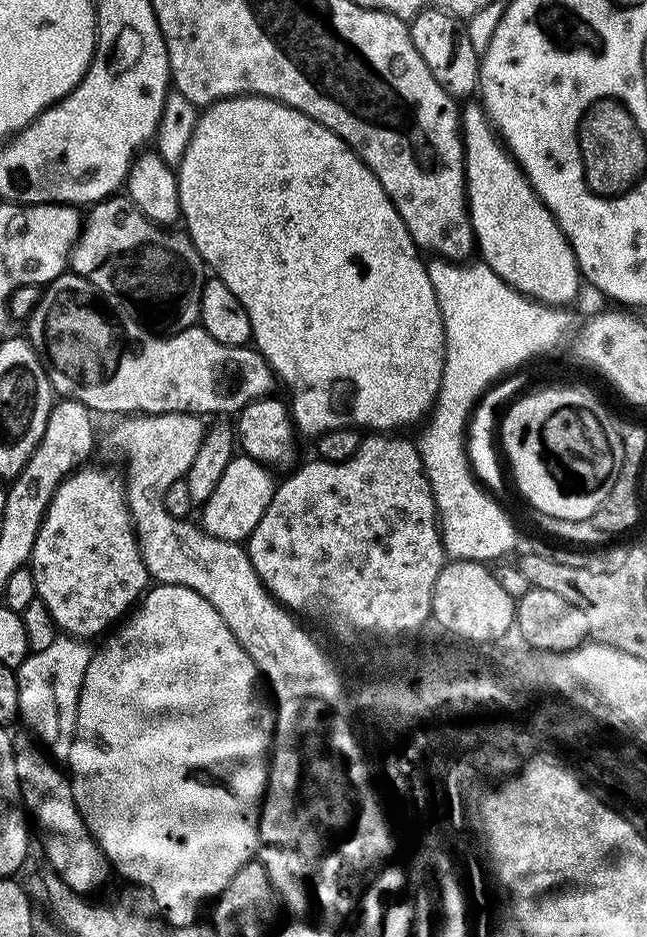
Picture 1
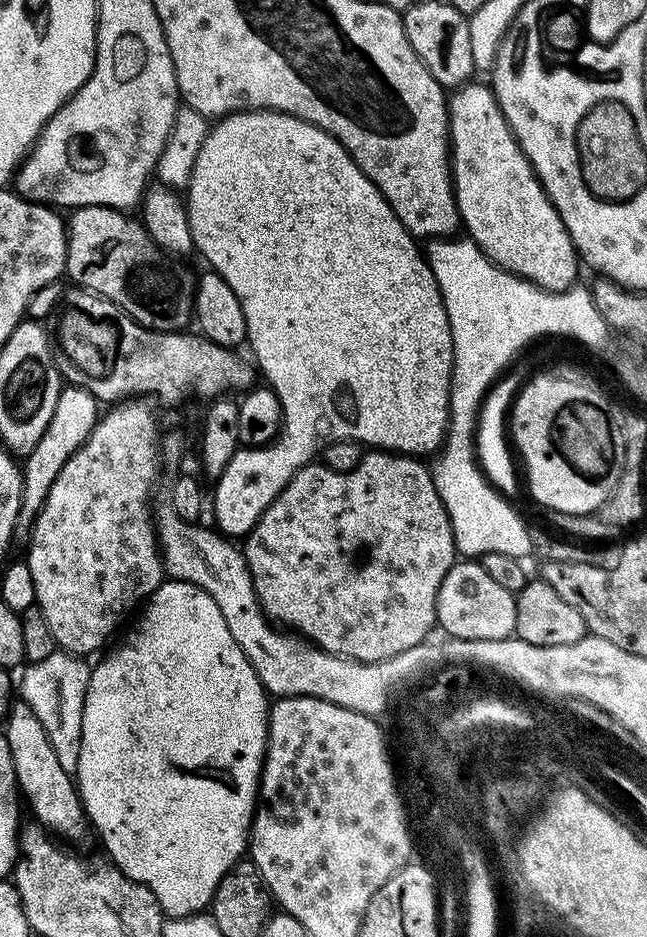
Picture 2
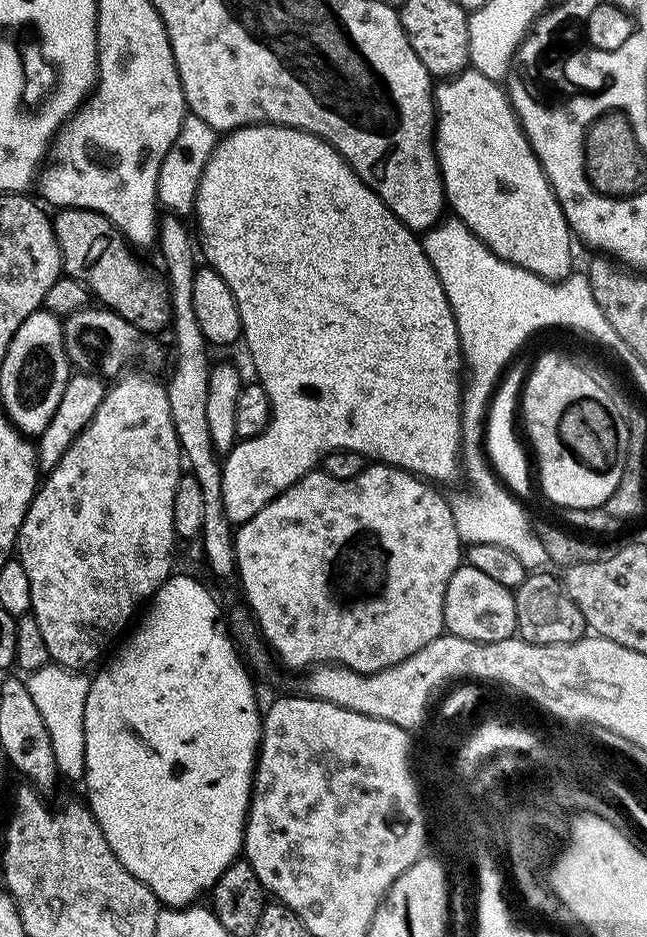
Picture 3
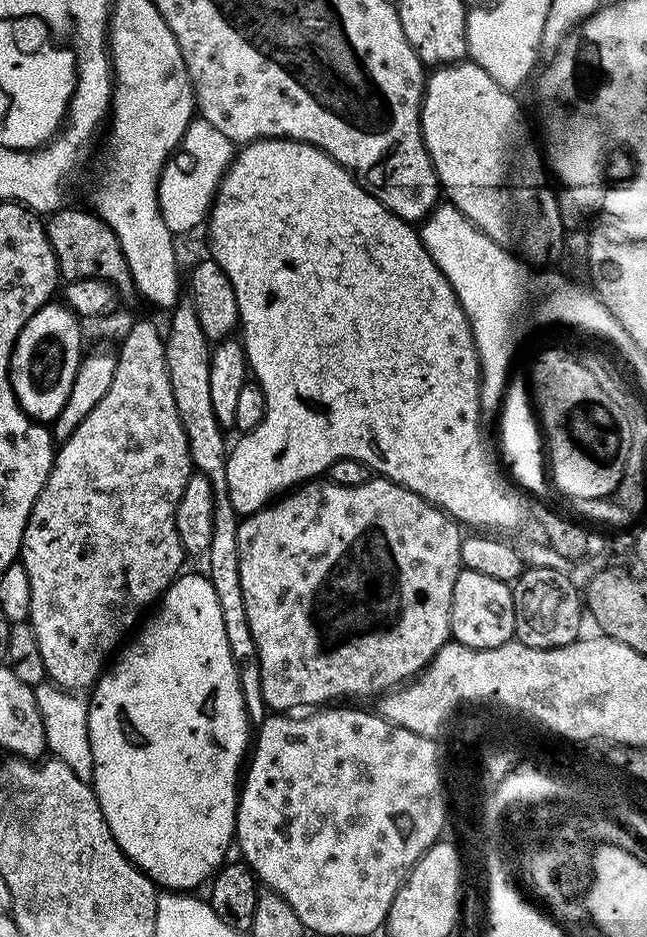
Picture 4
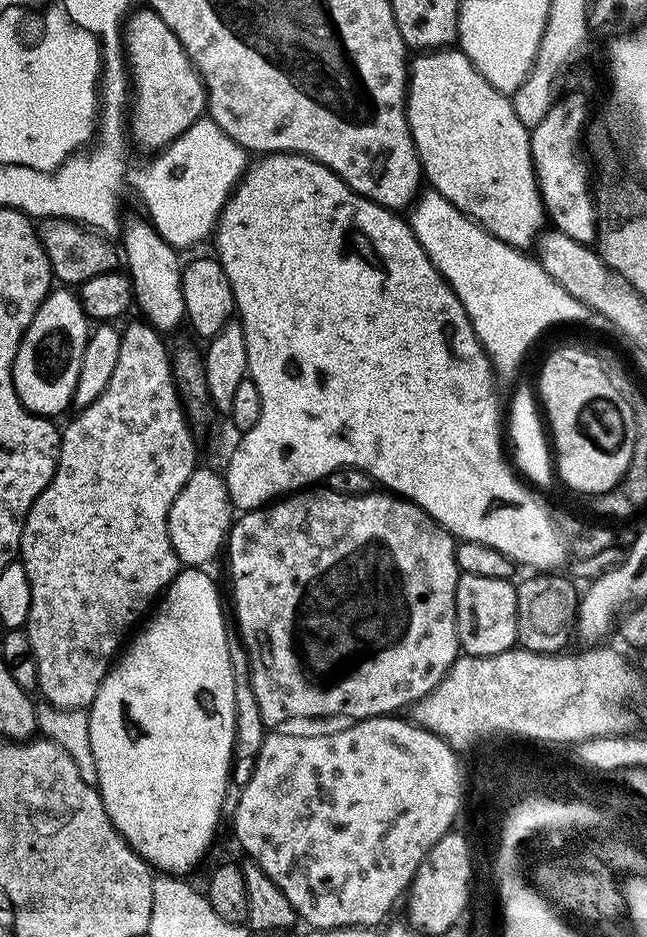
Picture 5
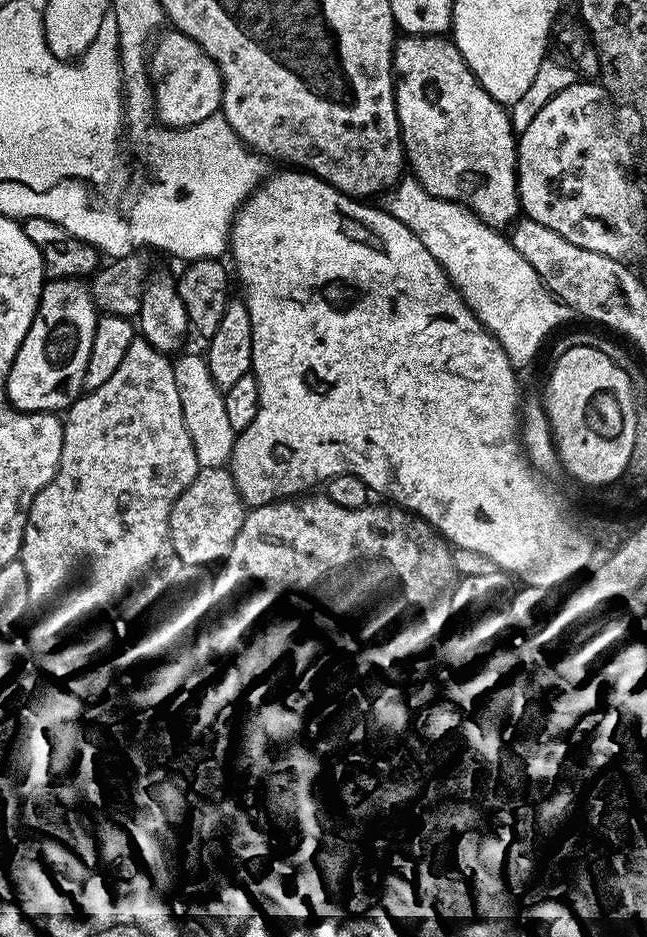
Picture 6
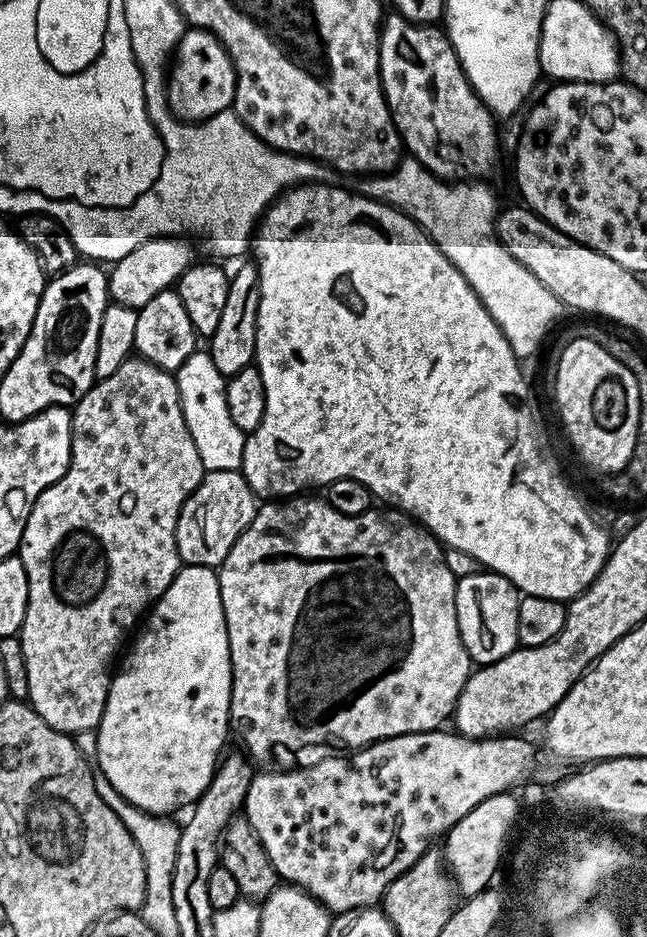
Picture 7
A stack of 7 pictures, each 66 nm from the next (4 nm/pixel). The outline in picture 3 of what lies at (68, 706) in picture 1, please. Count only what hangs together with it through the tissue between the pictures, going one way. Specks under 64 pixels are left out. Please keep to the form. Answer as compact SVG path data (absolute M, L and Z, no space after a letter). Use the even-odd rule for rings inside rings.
M49 662L37 672L27 673L26 683L34 706L42 713L46 731L50 734L50 747L54 750L57 773L68 780L83 781L86 770L86 694L90 694L91 679L80 670L63 668L61 664Z

